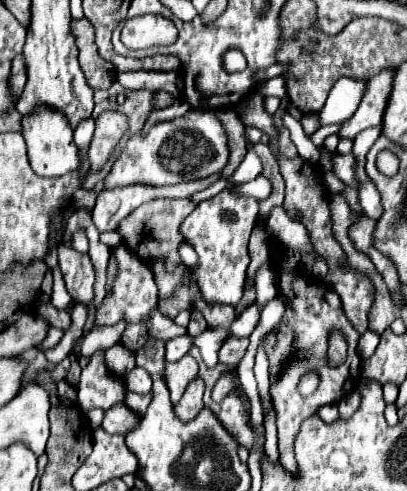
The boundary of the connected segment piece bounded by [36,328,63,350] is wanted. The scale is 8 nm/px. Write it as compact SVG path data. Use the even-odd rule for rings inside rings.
M49 328L49 334L47 334L47 338L43 340L43 342L36 346L38 350L47 350L49 348L53 348L59 340L61 340L61 336L63 336L63 330L57 330L57 328Z

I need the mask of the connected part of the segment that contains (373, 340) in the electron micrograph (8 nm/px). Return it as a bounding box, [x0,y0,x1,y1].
[358,329,380,359]

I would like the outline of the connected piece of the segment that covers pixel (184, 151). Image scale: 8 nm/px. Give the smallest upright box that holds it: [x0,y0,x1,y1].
[105,108,229,188]

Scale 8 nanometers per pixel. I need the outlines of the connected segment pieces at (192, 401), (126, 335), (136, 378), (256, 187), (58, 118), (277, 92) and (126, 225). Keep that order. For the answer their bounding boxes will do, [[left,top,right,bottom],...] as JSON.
[[174,376,203,422],[121,324,147,351],[125,368,151,394],[237,176,271,200],[23,108,79,176],[259,76,287,98],[115,198,195,272]]

